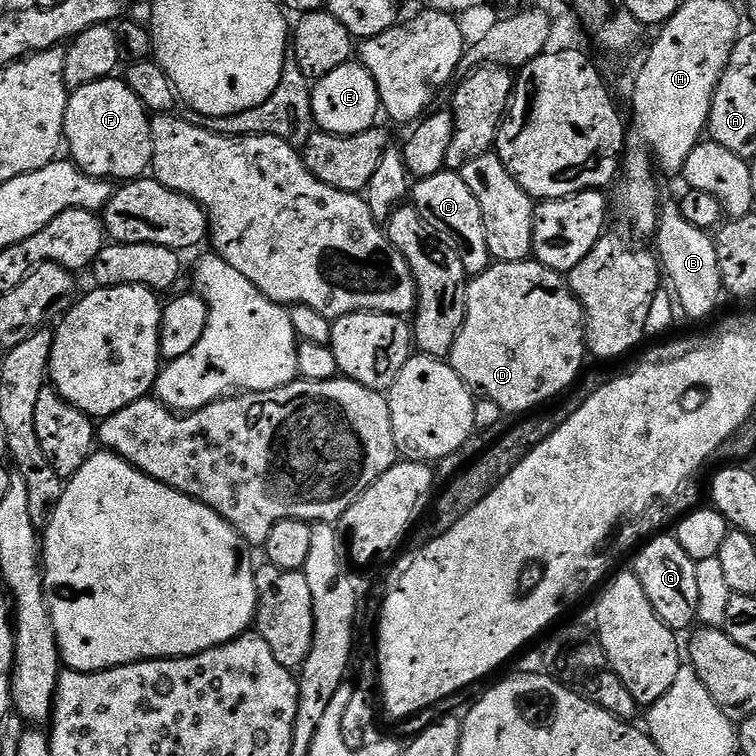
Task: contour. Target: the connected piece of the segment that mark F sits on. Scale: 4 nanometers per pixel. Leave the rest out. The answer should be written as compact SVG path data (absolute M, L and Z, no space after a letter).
M116 79L90 82L69 95L64 144L72 163L86 174L109 182L127 182L143 177L152 167L152 121L138 94L123 79Z

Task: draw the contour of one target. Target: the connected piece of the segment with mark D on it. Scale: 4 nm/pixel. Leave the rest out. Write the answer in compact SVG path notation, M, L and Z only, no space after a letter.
M529 258L509 264L493 263L485 272L475 273L469 279L466 314L462 330L452 347L450 363L464 383L483 399L498 402L506 414L531 413L536 410L531 408L563 397L575 385L585 367L584 356L584 311L561 273Z

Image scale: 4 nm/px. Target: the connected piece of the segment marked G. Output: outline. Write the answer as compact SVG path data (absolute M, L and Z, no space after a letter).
M653 535L643 545L645 548L641 547L635 553L635 555L637 554L636 561L630 564L630 570L636 575L638 582L642 582L642 590L646 590L646 598L650 598L650 606L654 606L654 614L658 614L658 618L662 618L662 622L666 622L666 626L673 632L683 634L686 631L685 633L687 633L697 623L698 574L696 573L696 561L690 558L690 554L686 554L686 550L682 550L675 535L660 535Z

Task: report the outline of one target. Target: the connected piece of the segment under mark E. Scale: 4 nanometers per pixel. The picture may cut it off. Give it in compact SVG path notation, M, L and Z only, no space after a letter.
M349 62L338 66L338 70L330 70L321 80L315 81L311 89L312 96L312 118L315 127L322 132L333 132L335 136L349 136L350 134L362 134L370 130L377 123L376 115L381 115L380 95L378 86L372 75L364 69L359 62Z

